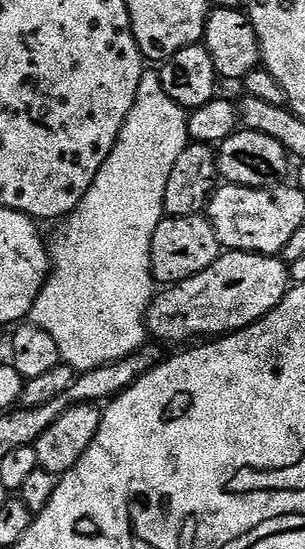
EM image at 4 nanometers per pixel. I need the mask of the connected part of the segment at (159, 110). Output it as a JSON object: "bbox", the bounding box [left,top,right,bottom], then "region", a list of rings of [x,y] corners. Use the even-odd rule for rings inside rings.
{"bbox":[30,69,189,372],"region":[[[145,69],[138,84],[134,108],[126,116],[118,140],[106,156],[94,184],[86,192],[79,206],[59,223],[60,234],[50,238],[50,269],[40,295],[34,300],[30,315],[31,325],[54,336],[60,349],[60,361],[74,372],[97,370],[111,362],[130,357],[145,345],[144,316],[152,303],[158,286],[152,277],[150,248],[158,224],[164,221],[166,180],[188,145],[189,111],[179,106],[162,88],[159,69]]]}

